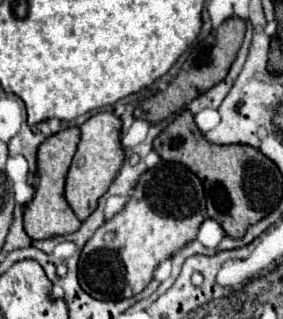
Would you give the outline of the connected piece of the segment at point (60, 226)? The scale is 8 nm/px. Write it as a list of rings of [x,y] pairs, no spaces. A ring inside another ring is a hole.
[[[78,127],[62,129],[54,135],[50,135],[40,147],[38,147],[38,159],[36,159],[36,171],[38,171],[38,185],[32,201],[24,207],[24,231],[32,239],[48,239],[54,235],[66,235],[74,233],[80,227],[78,217],[68,207],[64,199],[64,175],[70,167],[70,161],[74,157],[76,145],[80,139]]]

